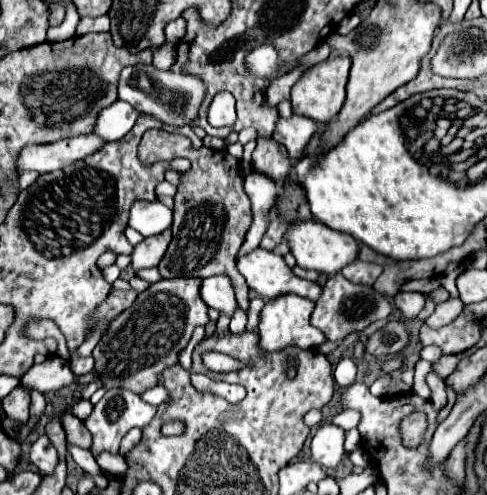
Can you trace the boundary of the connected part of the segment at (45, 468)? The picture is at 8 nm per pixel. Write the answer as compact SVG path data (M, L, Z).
M46 435L38 437L36 443L32 445L32 451L30 451L30 461L40 469L42 475L50 475L58 463L58 455L56 455L56 449L54 445L48 441Z

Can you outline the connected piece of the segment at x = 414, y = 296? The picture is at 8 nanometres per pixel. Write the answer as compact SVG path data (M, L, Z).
M400 291L394 297L394 305L402 311L406 319L414 319L426 305L426 295L416 291Z

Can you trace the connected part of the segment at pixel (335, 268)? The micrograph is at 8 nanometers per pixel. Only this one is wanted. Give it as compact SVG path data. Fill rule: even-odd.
M314 219L310 221L296 221L288 227L286 231L286 241L290 247L290 253L296 257L296 265L302 269L314 269L320 271L322 275L334 275L338 273L344 265L352 263L358 255L358 243L354 241L352 235L340 233L336 229L330 229L324 223L318 223Z

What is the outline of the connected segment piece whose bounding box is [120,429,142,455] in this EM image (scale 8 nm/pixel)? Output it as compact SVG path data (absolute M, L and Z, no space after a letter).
M130 429L130 433L124 435L124 439L122 439L122 443L120 443L120 453L126 455L128 449L132 449L132 447L140 441L140 437L142 437L142 431L140 431L140 429Z

